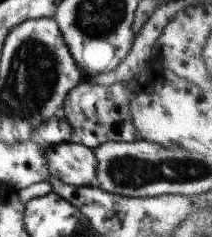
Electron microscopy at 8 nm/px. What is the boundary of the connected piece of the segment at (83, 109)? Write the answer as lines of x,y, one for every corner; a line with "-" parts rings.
84,80
82,83
73,87
64,101
62,107
62,114
65,120
71,124
71,139
69,141
78,144
83,144
90,148
99,147
101,144
107,142
132,142
137,139
137,130
133,124
133,118
129,111
129,84
127,82
119,82
114,86
104,86
97,83
91,83
89,80

